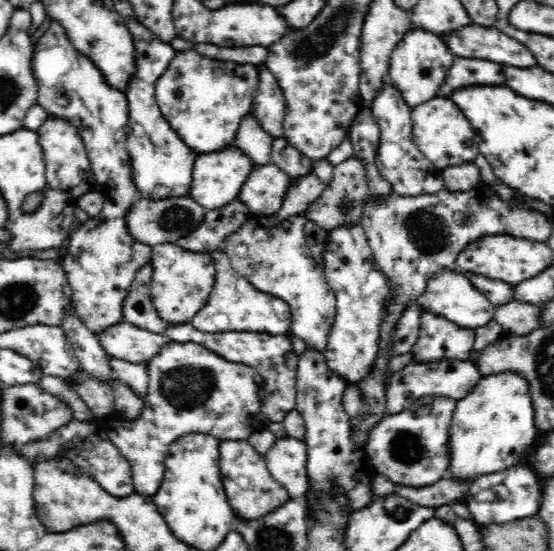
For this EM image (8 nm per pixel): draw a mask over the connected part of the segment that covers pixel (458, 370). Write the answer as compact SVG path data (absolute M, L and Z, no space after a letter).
M445 359L429 363L411 363L390 377L385 391L385 409L389 414L401 413L417 399L427 396L460 400L473 391L481 378L476 364L471 362Z

